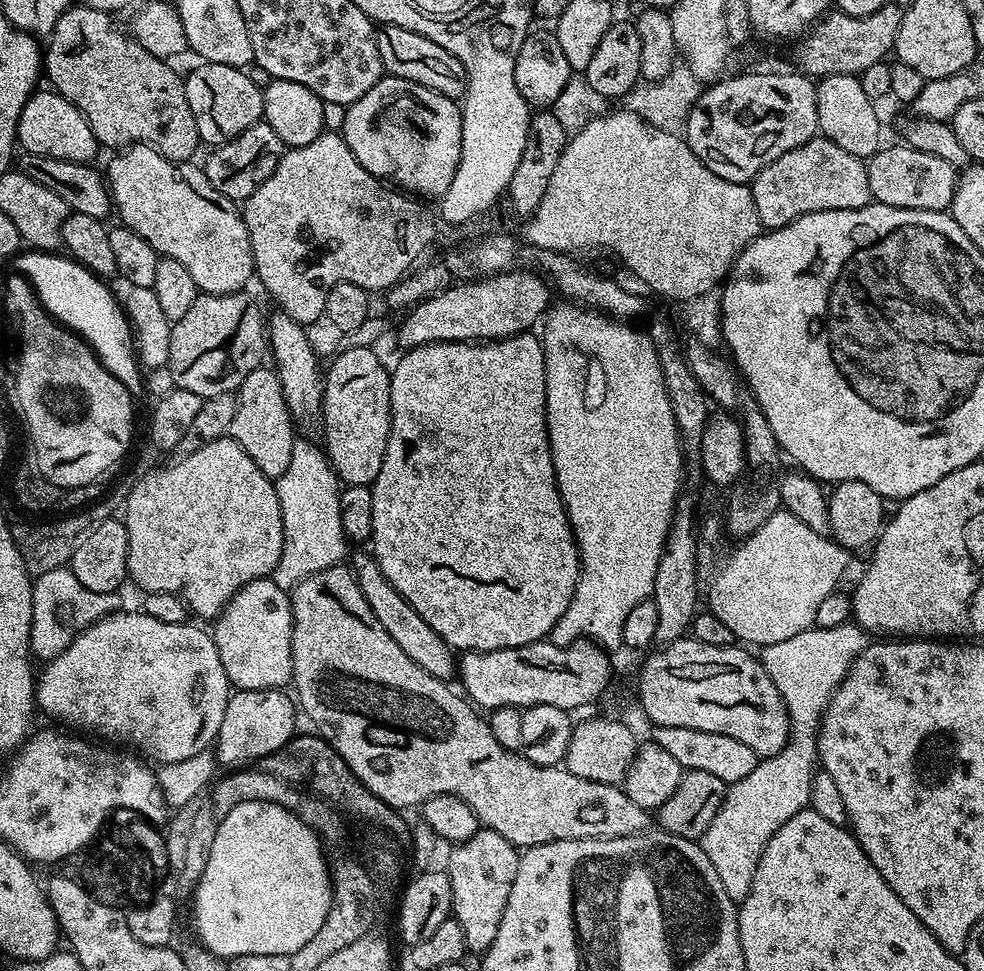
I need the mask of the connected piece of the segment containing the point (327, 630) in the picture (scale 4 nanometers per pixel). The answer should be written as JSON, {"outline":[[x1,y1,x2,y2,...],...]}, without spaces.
{"outline":[[337,566,322,570,313,576,307,577,290,592,292,602,292,682,295,699,298,708,312,719,312,724,317,733,323,736,331,744,333,750,342,757,350,766,350,770,357,776,368,789,376,795,379,800,386,802,390,807,397,810,423,806,427,800,435,796,457,796,462,798,474,810,474,814,480,819,481,825,506,838,517,849,523,850,533,848,539,844,549,844,559,840,597,840,598,838,622,838,623,836,636,836,640,832,647,832,650,828,650,812,627,797,623,787,614,784,603,784,602,782,587,781,586,778,567,771,564,766,551,768,550,766,538,766,530,762,519,751,503,748,494,738,487,719,459,691,448,688,445,681,439,680,426,670,418,666,417,662,409,657,390,638,382,623,374,616,370,603,366,602,366,595,362,594,359,582,355,575,344,566]]}

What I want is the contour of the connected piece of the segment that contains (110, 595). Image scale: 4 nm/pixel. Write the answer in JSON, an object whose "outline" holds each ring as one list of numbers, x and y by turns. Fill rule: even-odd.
{"outline":[[69,567,47,571,46,574,35,577,32,585,32,614,31,614,31,642,29,651,41,661,52,660,62,650,68,648,73,638,89,628,94,621,104,616,121,611,124,600,119,591,100,592,87,590,78,578,74,577]]}

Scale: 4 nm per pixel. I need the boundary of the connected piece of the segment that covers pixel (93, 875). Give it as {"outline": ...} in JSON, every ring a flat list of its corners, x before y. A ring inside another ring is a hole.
{"outline":[[133,819,129,828,105,827,87,849,80,876,89,894,98,902,121,910,147,902,157,895,160,879,169,871,165,833,155,823]]}

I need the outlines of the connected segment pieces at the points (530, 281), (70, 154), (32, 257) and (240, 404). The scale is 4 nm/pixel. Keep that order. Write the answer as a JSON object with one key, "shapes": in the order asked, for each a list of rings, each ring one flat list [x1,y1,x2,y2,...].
{"shapes":[[[509,270,507,272,500,272,496,276,487,276,484,280,470,280,467,282,457,282,451,288,443,288,437,296,431,296,430,299,424,300,420,304,414,305,407,313,408,316,401,324,398,324,398,332,400,328,400,344,401,349,407,350,410,348,417,348,423,344,455,344,457,342,499,342,507,340,509,336,518,336,522,332,535,329,541,323,542,317,547,313,550,307,550,299,548,300,548,292,550,293,549,285,546,283,543,276,537,274,532,270]],[[37,90,28,97,26,106,16,123,16,138,19,147,30,156,45,156,88,164,96,156,98,145,86,118,64,96,55,90]],[[28,250,15,257,15,271,23,274,36,291,36,297,53,320,76,333,96,357,133,394,143,393,146,380,142,375,142,365,136,354,132,338,132,325,128,323,120,303,112,295,111,287,94,272,89,272,83,264,77,264,67,255,53,254,48,250]],[[261,366,246,374,234,395,236,409,228,436,238,446,242,446,242,450,246,450,246,454,254,462,254,466,262,470,262,474,275,482,289,469,291,451,298,439,297,433,292,433,294,419,283,394,282,382,271,367]]]}

